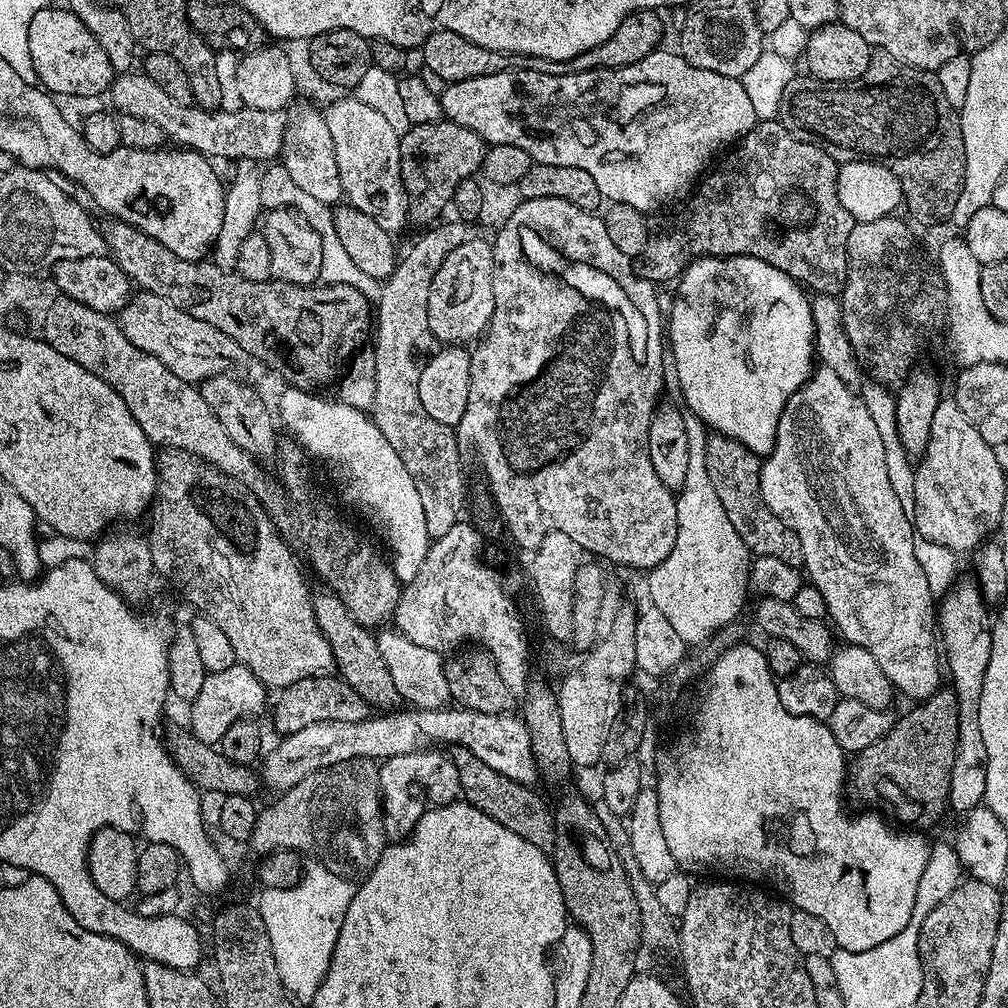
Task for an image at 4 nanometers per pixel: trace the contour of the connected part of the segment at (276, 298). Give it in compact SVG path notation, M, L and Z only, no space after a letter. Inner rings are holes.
M115 218L105 219L105 224L99 225L100 234L104 238L107 255L124 271L137 289L153 292L178 306L186 314L214 326L222 334L239 338L244 332L288 332L288 340L280 340L280 344L287 344L288 363L284 368L288 372L278 374L285 385L305 390L320 390L323 384L337 379L345 371L360 344L364 340L364 331L370 328L370 300L356 288L345 284L326 284L309 286L306 284L291 284L278 279L250 282L242 278L235 270L220 268L211 259L187 260L178 258L162 242L150 238L142 230L130 226L126 222Z

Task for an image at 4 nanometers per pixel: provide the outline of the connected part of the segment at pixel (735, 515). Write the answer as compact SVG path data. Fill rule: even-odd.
M719 434L709 435L706 446L706 471L710 473L710 482L713 484L715 492L718 493L722 507L726 509L726 515L730 517L730 523L734 525L734 530L738 530L738 538L742 538L742 542L753 557L769 556L779 558L780 561L787 564L803 565L802 542L798 542L798 534L794 534L794 530L790 526L786 526L786 522L779 520L775 512L770 510L770 506L766 506L760 489L761 463L761 457L754 455L742 440Z

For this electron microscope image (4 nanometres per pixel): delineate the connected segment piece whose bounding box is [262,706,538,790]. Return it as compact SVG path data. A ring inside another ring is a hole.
M445 706L443 708L412 708L408 712L392 710L387 714L372 714L366 720L358 722L314 722L314 726L306 726L294 734L283 737L280 745L272 753L265 755L262 760L262 780L275 790L287 790L295 784L302 784L305 780L315 777L323 768L334 766L338 762L347 760L375 760L386 761L398 754L410 754L429 747L428 740L437 740L440 746L455 746L472 752L476 758L482 758L491 769L506 774L508 778L529 786L535 785L538 777L536 758L530 746L528 727L519 715L499 712L498 714L482 714L478 710L461 708L459 706Z

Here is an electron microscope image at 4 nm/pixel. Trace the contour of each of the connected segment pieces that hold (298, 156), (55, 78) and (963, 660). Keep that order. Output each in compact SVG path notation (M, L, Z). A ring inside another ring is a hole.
M299 102L287 109L282 163L295 185L311 197L329 206L335 206L345 199L338 174L338 158L334 158L334 138L330 138L330 126L326 126L323 111L315 112L310 105Z
M66 6L43 8L34 14L34 18L30 18L28 45L30 58L34 58L37 81L49 93L57 97L103 97L111 88L114 73L110 58L106 58L94 34L90 34L90 30L86 30L86 26L82 26L80 19Z
M961 579L948 589L938 604L938 640L942 645L942 660L946 672L952 675L950 687L956 693L956 701L962 717L962 739L956 753L956 765L952 771L951 811L967 814L984 804L986 794L986 742L982 742L982 730L978 726L978 702L982 698L982 682L986 678L986 666L990 666L990 642L992 620L986 597L977 581Z

